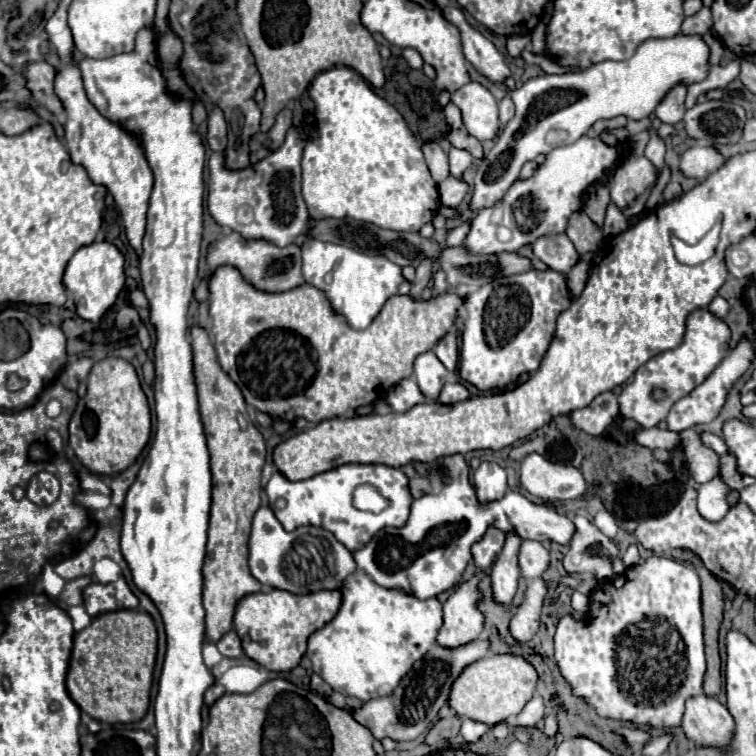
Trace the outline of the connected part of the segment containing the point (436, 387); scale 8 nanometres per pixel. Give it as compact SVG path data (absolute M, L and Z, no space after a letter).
M432 351L422 353L414 361L414 375L424 397L428 401L436 401L440 395L440 389L446 383L446 369L440 363L440 359Z

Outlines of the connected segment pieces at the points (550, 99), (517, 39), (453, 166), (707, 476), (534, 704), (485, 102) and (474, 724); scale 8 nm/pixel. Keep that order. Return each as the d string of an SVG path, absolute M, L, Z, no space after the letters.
M682 35L670 39L644 41L630 59L600 61L584 71L568 71L562 75L540 75L528 79L520 89L508 91L516 105L516 115L498 135L494 149L484 157L474 177L470 211L496 205L510 185L518 179L526 161L540 153L550 153L560 145L578 141L600 119L624 115L626 119L646 119L656 105L676 85L700 83L710 71L710 47L702 35Z
M512 35L512 37L508 37L508 43L506 43L508 53L510 53L512 57L518 57L520 51L522 51L526 45L530 45L530 35Z
M452 147L448 155L450 155L450 175L460 179L462 173L472 165L474 157L466 149L456 149L456 147Z
M694 429L682 431L680 441L684 445L684 459L686 459L688 469L696 483L702 485L702 483L708 483L708 481L720 477L720 459L712 449L708 449L702 443L698 431L694 431Z
M536 693L536 695L526 703L526 707L522 709L522 713L520 713L514 721L516 721L516 725L522 725L522 727L534 727L544 715L546 715L544 699Z
M470 81L450 99L462 111L462 121L470 135L474 135L478 141L494 139L498 135L496 99L484 85Z
M462 719L460 733L462 733L466 743L474 743L474 741L478 741L486 733L486 725L478 723L478 721L472 721L472 719Z

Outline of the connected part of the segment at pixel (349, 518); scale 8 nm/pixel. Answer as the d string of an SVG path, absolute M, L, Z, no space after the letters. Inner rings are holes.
M354 463L340 465L336 469L318 473L304 481L290 481L282 473L276 471L266 485L266 495L268 495L268 503L270 503L276 519L282 523L282 527L286 531L294 531L296 527L302 527L302 525L324 527L350 553L354 553L356 549L362 549L380 529L384 529L388 525L392 525L392 527L404 525L404 521L408 521L408 509L414 501L410 495L410 489L408 489L408 477L402 473L402 469L394 469L388 465L354 465ZM364 483L376 485L382 491L382 495L392 501L378 515L362 513L352 507L352 491L356 485L364 485ZM280 499L284 501L282 507L276 505L276 501L280 501Z

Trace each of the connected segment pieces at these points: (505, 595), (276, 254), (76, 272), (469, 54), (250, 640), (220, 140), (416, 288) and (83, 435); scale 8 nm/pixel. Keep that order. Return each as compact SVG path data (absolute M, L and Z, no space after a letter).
M516 533L506 535L504 549L496 563L492 565L492 587L494 587L494 599L498 603L512 603L518 579L520 579L520 567L518 567L518 549L522 545L522 539L516 537Z
M232 231L230 235L222 237L208 249L208 263L210 271L214 271L220 265L234 265L242 271L242 275L260 291L270 291L270 293L280 293L294 289L304 283L302 277L302 257L300 257L300 247L298 245L286 245L286 247L276 247L268 241L248 241L240 233Z
M94 241L86 247L80 247L74 257L68 261L66 273L64 273L64 285L68 291L74 293L76 311L82 319L98 321L118 299L118 293L122 291L126 281L124 275L124 255L122 251L108 243L108 241Z
M446 7L442 9L442 13L460 29L464 57L478 69L478 73L488 77L492 83L504 83L510 77L510 69L504 61L504 55L494 47L494 43L490 39L484 39L482 33L468 25L464 13L458 7Z
M282 589L252 593L240 599L234 615L234 629L242 639L244 653L268 671L290 671L306 653L308 637L324 627L340 609L340 589L322 589L320 593L294 595Z
M214 107L208 115L208 135L206 135L208 147L212 151L224 151L226 149L226 121L224 113Z
M422 261L418 267L416 267L416 279L412 281L412 291L410 291L410 295L416 299L420 293L422 293L422 289L428 285L428 281L430 281L430 277L432 277L432 263L434 261Z
M122 357L100 359L88 375L88 391L70 419L70 447L92 473L116 475L136 461L150 439L150 407L132 363Z

